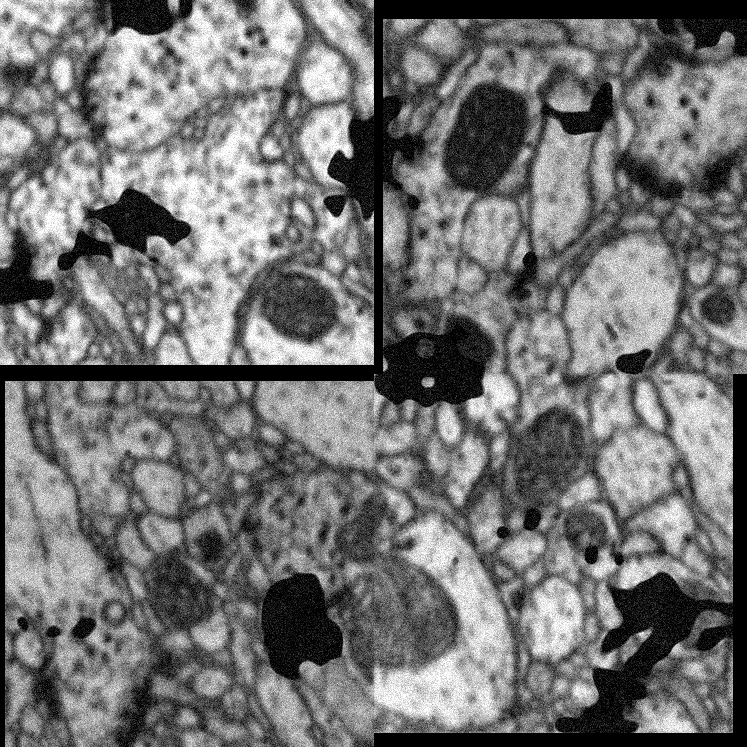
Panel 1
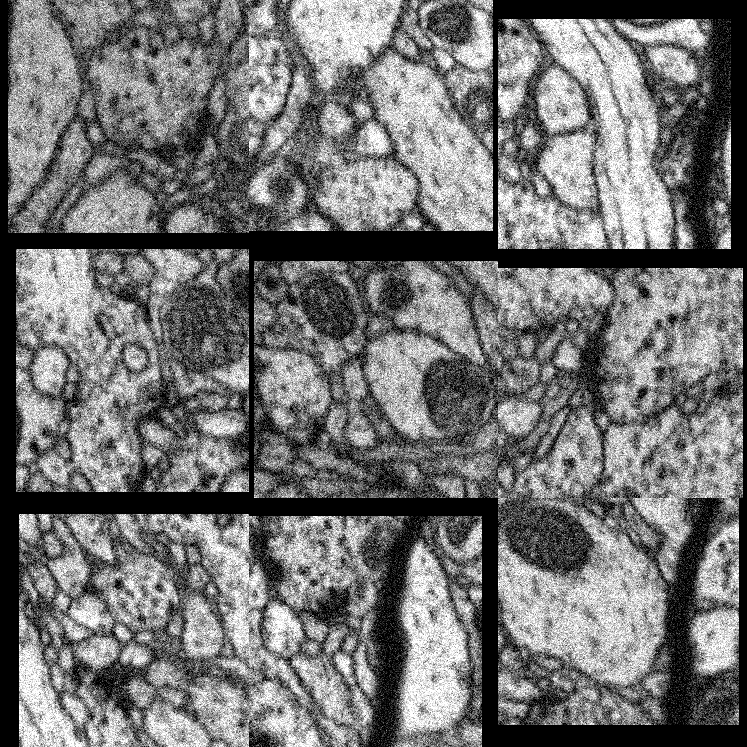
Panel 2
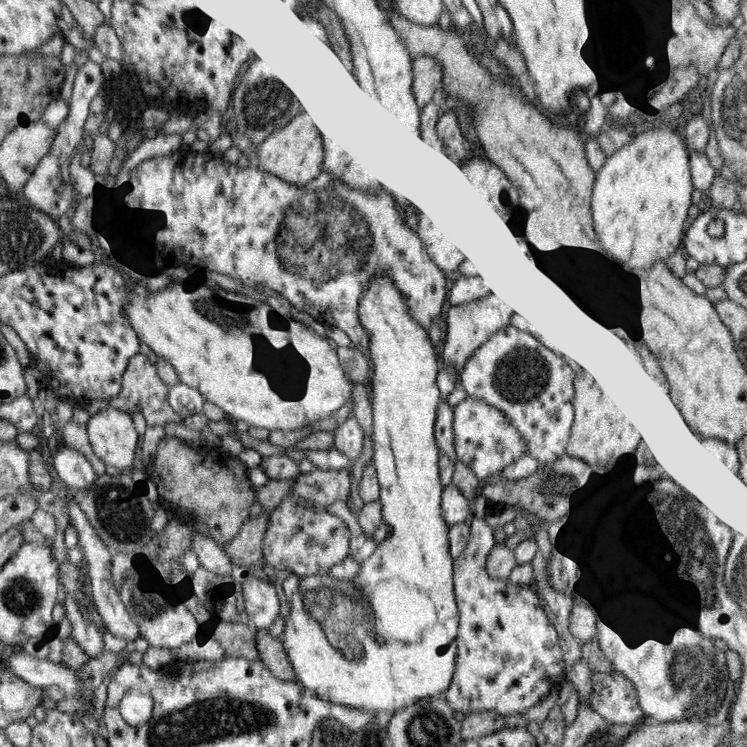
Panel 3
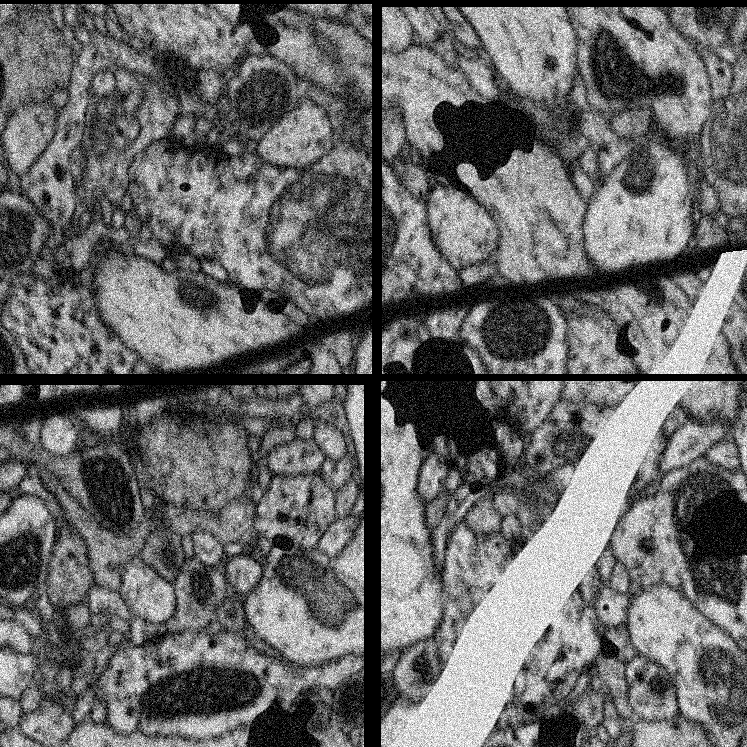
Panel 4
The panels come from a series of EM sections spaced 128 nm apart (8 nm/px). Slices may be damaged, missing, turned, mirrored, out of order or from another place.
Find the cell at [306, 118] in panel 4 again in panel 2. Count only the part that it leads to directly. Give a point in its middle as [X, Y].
[566, 160]

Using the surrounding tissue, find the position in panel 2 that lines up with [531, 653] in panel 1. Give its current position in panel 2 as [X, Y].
[277, 427]

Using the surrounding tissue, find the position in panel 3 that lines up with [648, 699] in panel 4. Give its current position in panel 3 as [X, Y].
[614, 705]

